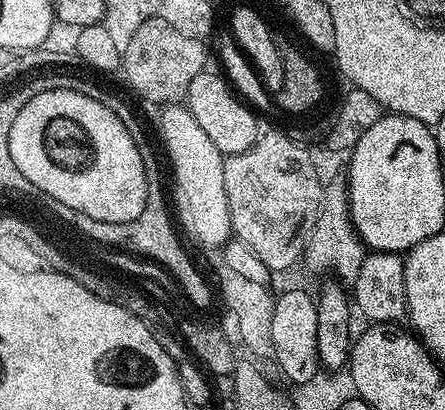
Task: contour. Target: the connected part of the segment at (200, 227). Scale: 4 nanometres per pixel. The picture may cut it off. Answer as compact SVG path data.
M182 106L177 111L166 115L165 129L160 133L162 144L166 147L166 156L170 159L170 168L174 171L174 208L179 225L186 227L186 232L194 240L199 240L206 248L225 245L231 239L230 211L228 210L228 194L224 190L224 153L204 134L200 122L191 114L190 109Z

